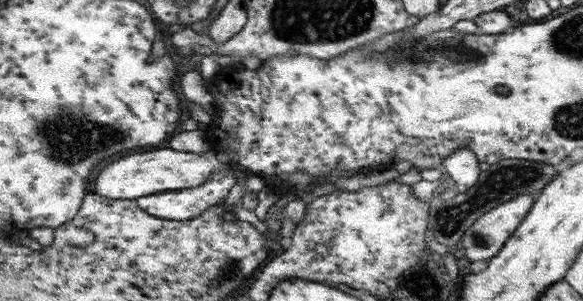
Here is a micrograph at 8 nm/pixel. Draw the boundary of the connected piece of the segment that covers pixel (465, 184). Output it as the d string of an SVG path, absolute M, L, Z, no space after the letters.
M461 148L460 152L450 155L442 164L441 169L456 183L460 193L465 193L474 186L481 174L476 154L468 148Z

